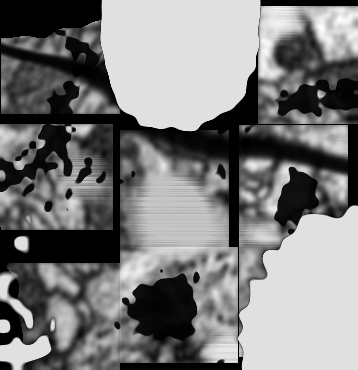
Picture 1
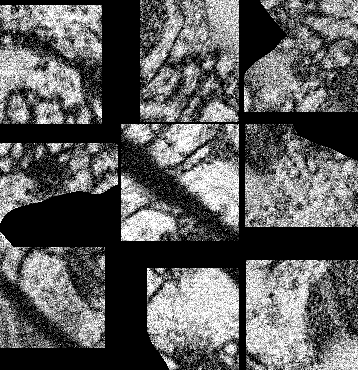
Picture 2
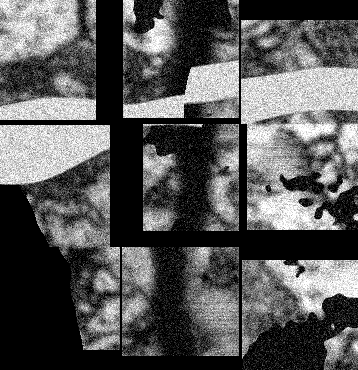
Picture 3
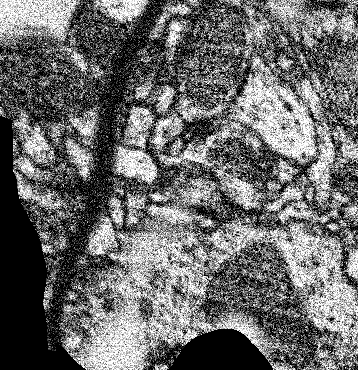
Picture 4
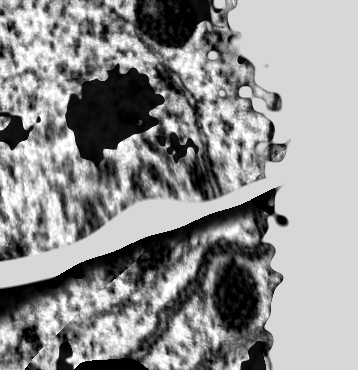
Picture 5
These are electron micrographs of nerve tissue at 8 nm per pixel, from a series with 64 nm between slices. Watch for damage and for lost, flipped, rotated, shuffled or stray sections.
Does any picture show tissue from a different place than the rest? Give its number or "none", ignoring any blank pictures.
5

